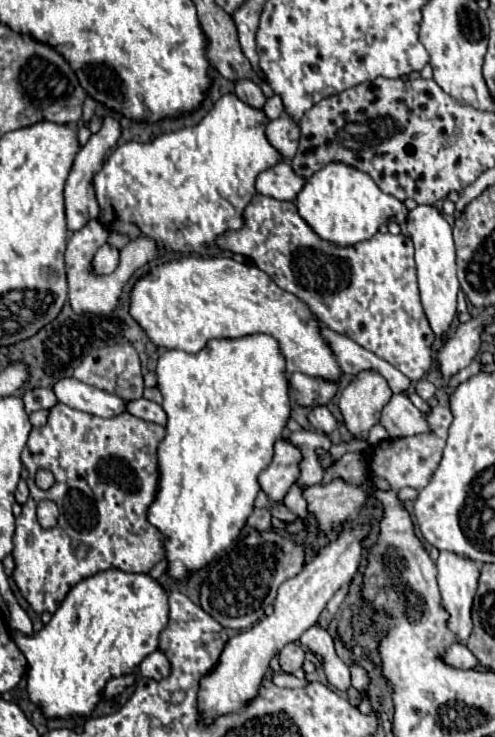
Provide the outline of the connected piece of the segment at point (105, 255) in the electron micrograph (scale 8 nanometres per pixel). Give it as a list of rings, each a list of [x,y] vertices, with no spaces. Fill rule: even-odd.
[[[110,243],[102,245],[94,255],[94,273],[110,275],[118,267],[118,257],[120,257],[120,253],[114,245],[110,245]]]

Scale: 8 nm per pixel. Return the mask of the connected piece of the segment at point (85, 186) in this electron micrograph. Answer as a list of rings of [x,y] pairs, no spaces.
[[[104,117],[100,131],[94,133],[88,139],[88,143],[78,151],[78,155],[74,159],[74,165],[72,165],[72,171],[70,171],[70,177],[66,181],[66,189],[64,189],[64,197],[66,197],[66,221],[68,221],[68,229],[70,231],[82,229],[90,219],[96,219],[100,215],[98,201],[94,197],[92,179],[94,179],[94,173],[98,173],[98,169],[102,169],[106,153],[118,143],[120,135],[122,135],[122,125],[116,119],[112,119],[112,117]]]

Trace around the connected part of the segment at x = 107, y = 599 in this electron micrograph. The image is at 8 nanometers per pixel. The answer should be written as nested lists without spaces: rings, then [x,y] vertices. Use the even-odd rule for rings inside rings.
[[[120,569],[100,571],[80,583],[76,583],[64,597],[58,611],[52,615],[50,623],[44,625],[38,633],[26,637],[24,633],[12,631],[12,639],[18,649],[28,659],[28,693],[32,703],[40,705],[48,717],[70,717],[72,713],[88,717],[90,711],[98,705],[100,693],[110,677],[128,675],[138,669],[142,659],[158,649],[158,635],[168,621],[168,593],[166,589],[152,579],[148,573],[126,573]]]

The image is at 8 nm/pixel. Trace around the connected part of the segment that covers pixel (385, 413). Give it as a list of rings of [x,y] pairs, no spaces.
[[[396,393],[390,397],[390,401],[384,405],[382,409],[382,417],[380,417],[380,425],[388,431],[388,435],[394,439],[398,437],[408,437],[408,435],[416,435],[416,433],[424,433],[428,431],[428,423],[424,419],[424,415],[412,405],[412,401],[404,395],[404,393]]]

